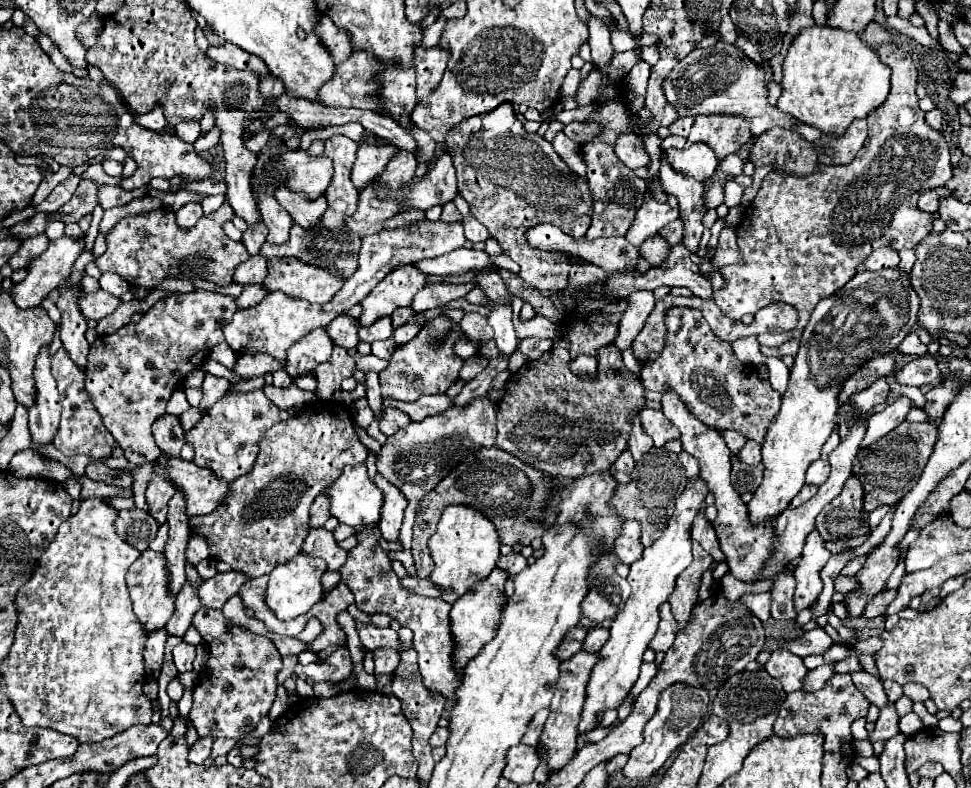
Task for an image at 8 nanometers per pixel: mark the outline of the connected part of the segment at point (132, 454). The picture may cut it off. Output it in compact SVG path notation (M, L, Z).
M197 289L195 293L187 295L169 295L159 299L139 321L121 327L113 335L97 337L97 341L91 345L87 359L89 363L87 363L85 389L95 409L101 413L105 427L117 439L119 447L125 451L125 457L131 463L139 465L155 461L161 455L151 435L153 421L165 413L167 399L171 391L183 383L183 377L189 371L201 367L211 347L223 341L223 327L231 321L233 313L235 313L235 297L229 295L209 293L205 289Z

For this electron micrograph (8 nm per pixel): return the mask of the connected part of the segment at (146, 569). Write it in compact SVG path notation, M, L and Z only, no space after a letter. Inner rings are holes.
M150 548L143 551L141 557L129 567L126 579L130 597L133 599L133 611L143 623L145 631L163 627L175 611L175 595L171 595L171 589L167 587L169 575L167 575L167 561L163 559L163 553L155 553Z

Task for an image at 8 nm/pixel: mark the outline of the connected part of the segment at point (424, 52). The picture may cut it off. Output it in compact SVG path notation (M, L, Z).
M415 47L415 69L417 69L417 99L425 99L441 81L441 75L447 67L449 53L445 49Z

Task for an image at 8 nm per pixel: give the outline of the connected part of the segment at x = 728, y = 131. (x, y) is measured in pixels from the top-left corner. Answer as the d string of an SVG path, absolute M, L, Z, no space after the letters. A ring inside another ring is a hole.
M697 115L687 137L687 147L695 141L707 143L719 159L731 155L751 137L751 123L739 115Z

